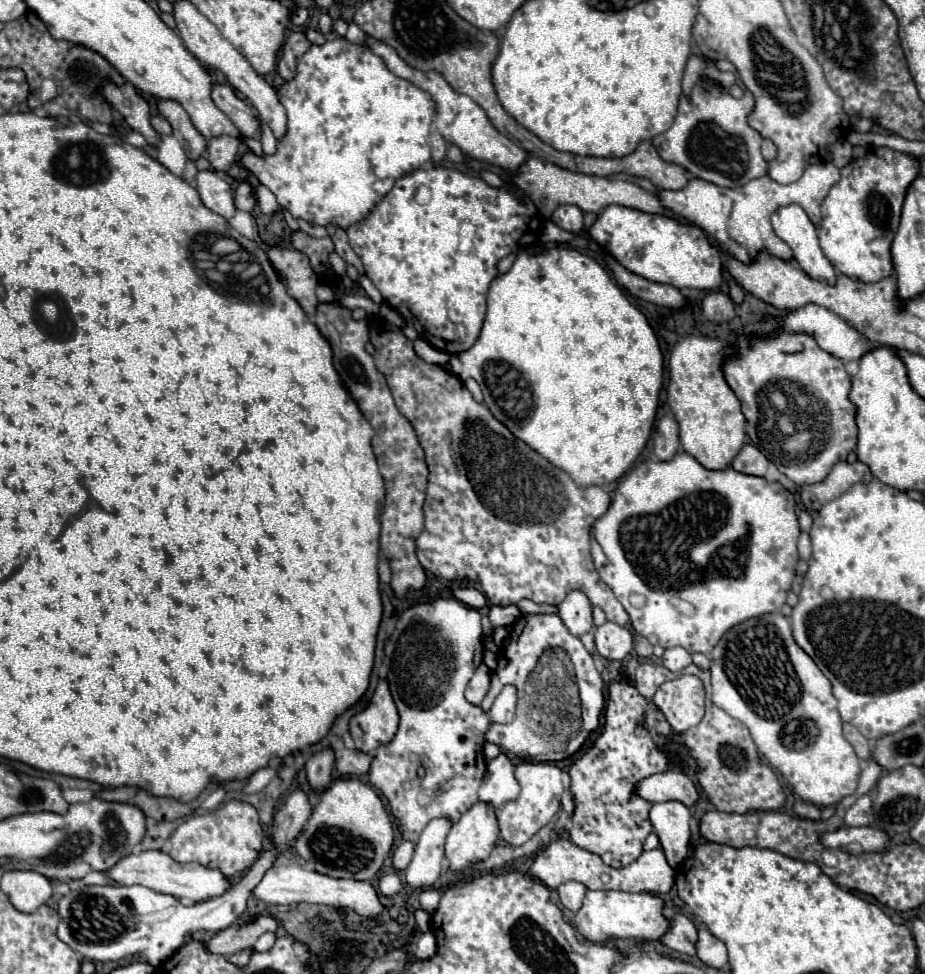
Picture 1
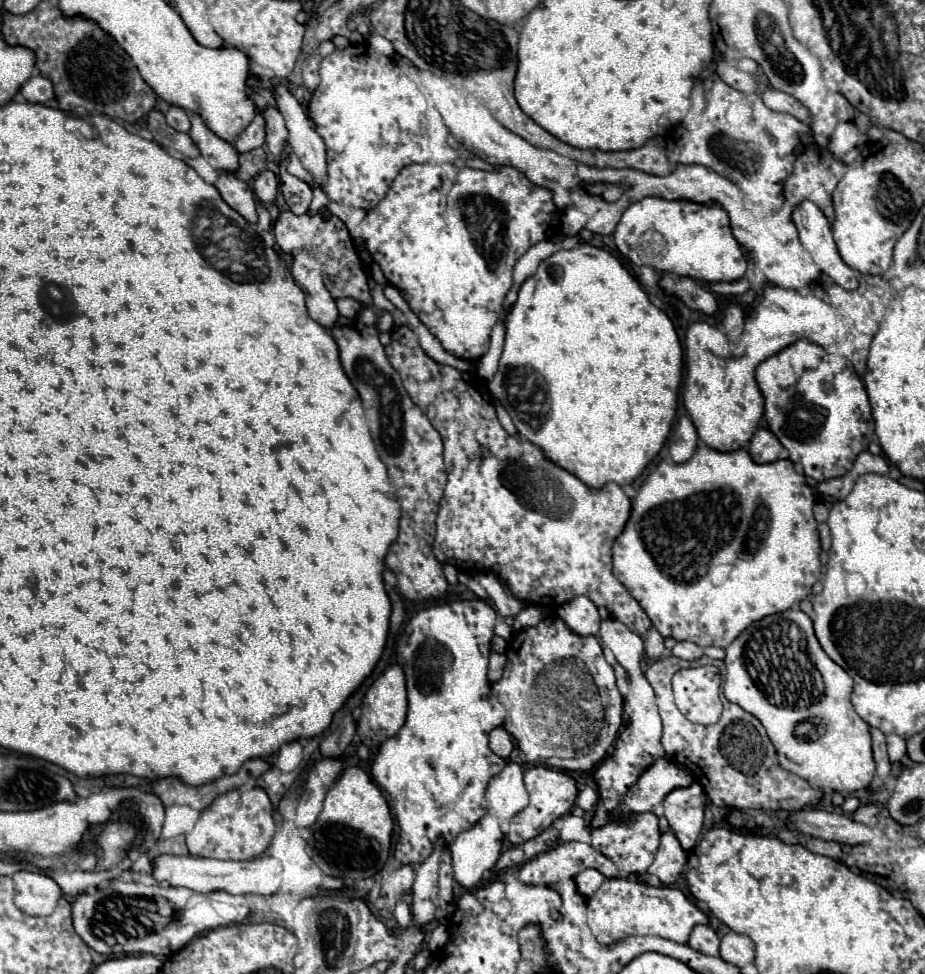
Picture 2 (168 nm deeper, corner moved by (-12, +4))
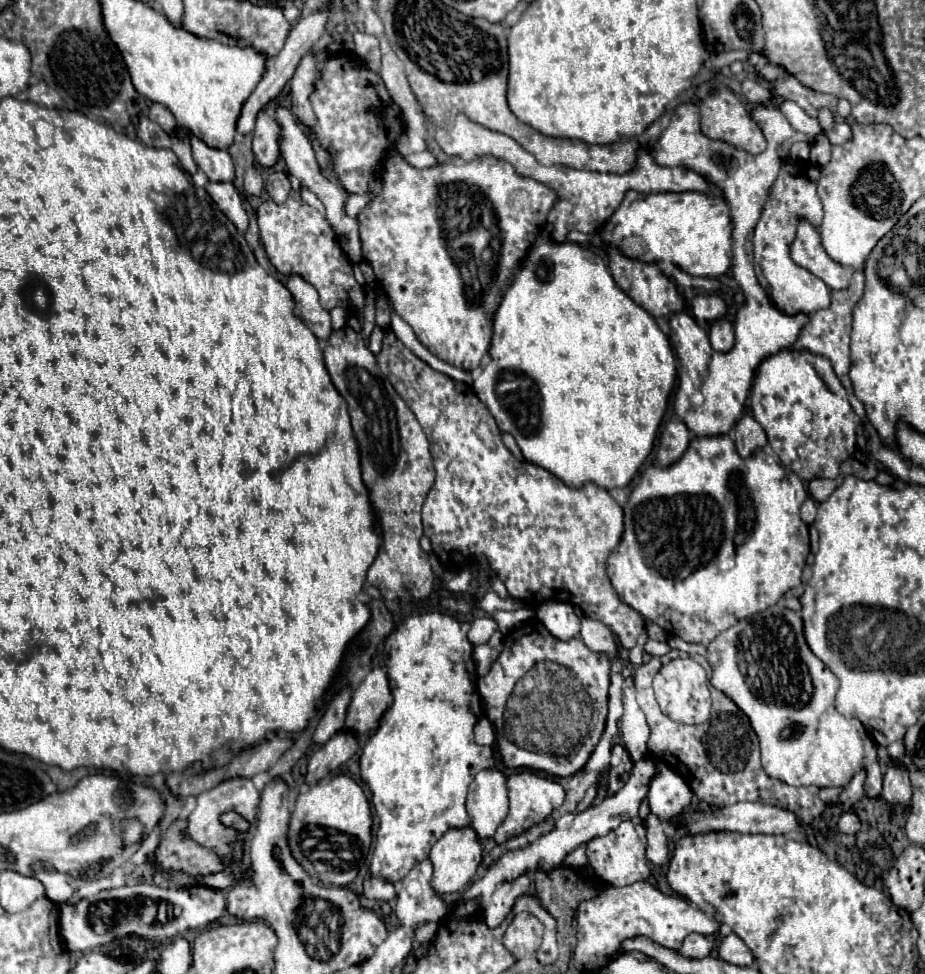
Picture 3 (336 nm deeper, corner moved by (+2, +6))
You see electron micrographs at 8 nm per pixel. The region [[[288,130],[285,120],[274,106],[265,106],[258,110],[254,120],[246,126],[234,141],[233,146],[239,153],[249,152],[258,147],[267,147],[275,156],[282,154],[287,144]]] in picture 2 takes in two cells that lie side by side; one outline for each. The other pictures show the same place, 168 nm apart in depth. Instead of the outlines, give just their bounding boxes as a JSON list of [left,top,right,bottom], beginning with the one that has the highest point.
[[258,106,288,156],[233,112,265,153]]

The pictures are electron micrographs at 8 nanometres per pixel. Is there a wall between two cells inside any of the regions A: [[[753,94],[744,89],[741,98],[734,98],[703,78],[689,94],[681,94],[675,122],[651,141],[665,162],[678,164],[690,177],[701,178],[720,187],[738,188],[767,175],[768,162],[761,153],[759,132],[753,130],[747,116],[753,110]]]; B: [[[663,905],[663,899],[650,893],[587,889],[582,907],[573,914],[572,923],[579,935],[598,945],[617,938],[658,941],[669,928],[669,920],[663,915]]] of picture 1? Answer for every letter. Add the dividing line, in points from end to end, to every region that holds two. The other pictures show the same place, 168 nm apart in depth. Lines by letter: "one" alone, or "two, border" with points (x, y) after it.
A: one
B: one

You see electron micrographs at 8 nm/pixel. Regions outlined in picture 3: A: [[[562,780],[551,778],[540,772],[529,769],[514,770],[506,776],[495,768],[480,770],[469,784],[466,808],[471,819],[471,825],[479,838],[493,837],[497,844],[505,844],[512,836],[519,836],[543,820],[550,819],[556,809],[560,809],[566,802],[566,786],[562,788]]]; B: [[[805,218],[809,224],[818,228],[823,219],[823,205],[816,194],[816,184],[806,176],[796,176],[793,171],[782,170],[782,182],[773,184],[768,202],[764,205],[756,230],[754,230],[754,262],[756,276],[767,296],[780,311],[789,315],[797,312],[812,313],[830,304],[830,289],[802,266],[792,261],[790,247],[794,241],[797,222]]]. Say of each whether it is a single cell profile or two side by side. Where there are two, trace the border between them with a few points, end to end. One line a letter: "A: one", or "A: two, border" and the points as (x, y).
A: two, border (507, 776), (508, 811), (495, 829), (493, 837)
B: one

